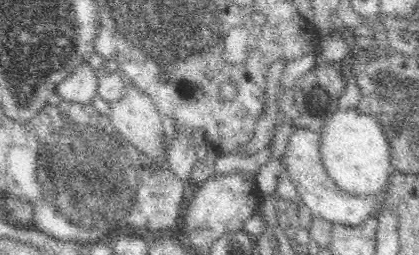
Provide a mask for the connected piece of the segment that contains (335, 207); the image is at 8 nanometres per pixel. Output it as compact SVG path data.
M296 128L290 132L283 149L281 165L288 175L290 183L294 185L301 200L300 203L308 207L312 216L323 219L332 225L357 226L368 216L376 215L380 211L381 197L352 197L335 187L323 168L319 143L319 132Z

